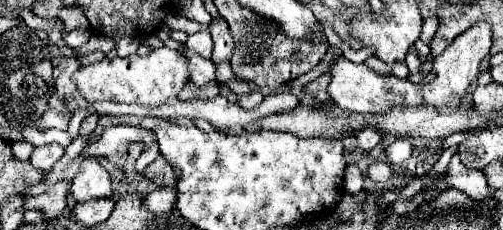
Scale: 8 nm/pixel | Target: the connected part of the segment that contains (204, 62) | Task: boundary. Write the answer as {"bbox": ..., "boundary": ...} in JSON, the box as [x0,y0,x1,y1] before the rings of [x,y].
{"bbox":[183,47,215,85],"boundary":[[[187,47],[183,49],[183,55],[189,63],[189,75],[191,75],[193,83],[205,85],[205,83],[215,81],[215,65],[209,59],[201,59],[201,55],[189,51]]]}

